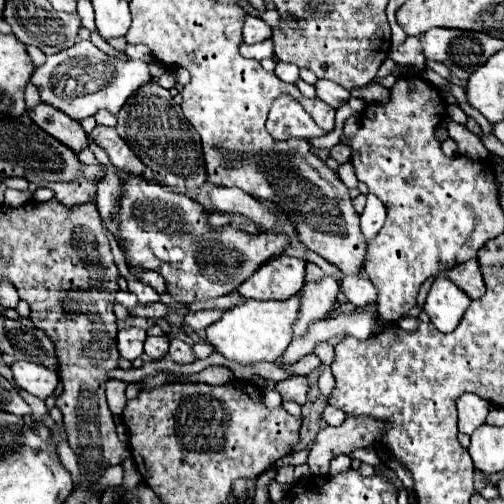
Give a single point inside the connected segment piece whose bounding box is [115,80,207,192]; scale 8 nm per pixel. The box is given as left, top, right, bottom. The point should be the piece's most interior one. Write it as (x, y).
(153, 126)

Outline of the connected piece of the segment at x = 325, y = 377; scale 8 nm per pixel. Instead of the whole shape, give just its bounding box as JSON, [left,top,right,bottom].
[318,371,335,399]

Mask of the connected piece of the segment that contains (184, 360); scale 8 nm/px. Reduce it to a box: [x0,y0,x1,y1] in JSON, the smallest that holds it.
[169,338,195,364]

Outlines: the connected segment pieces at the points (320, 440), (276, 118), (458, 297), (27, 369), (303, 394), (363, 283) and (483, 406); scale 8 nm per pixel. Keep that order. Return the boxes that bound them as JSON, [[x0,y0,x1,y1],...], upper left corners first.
[[307,416,385,476],[267,96,323,140],[423,278,471,332],[11,360,59,400],[277,376,309,404],[341,276,377,308],[457,392,489,434]]

